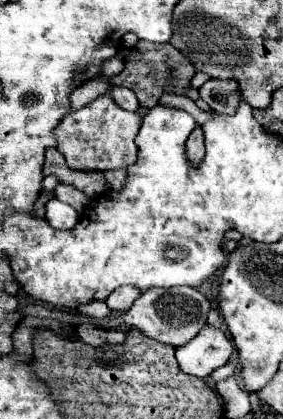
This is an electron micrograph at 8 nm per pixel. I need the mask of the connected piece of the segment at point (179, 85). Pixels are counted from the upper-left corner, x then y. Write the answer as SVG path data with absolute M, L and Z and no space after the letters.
M138 41L136 47L132 47L132 55L128 61L124 61L124 71L114 77L114 85L128 87L136 93L142 107L152 109L158 105L162 93L176 93L190 97L192 101L198 99L198 91L190 85L190 79L194 77L196 69L190 63L188 57L184 57L178 49L174 49L170 43L150 43L150 41Z

